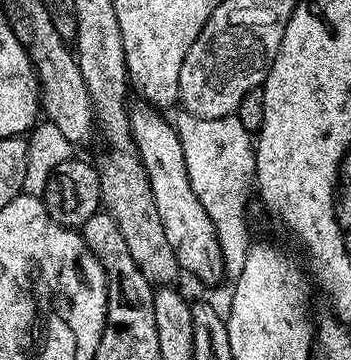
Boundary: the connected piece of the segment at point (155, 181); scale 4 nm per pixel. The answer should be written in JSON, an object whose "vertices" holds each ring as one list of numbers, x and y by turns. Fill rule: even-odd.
{"vertices":[[142,99,136,100,136,102,136,105,132,104,129,109,131,115,131,137,135,140,139,158,145,167,149,183,153,187,153,199,157,199,157,211,161,215,161,223,165,227,165,235,169,239,169,247,175,249,175,254,179,260,179,268,184,274,192,273,197,280,204,281,207,285,215,285,222,277,225,277,221,243,217,239,217,231,213,227,213,219,209,219,205,207,201,207,201,199,197,199,197,195,193,193,193,187,189,183,189,175,185,167,185,151,181,147,181,141,175,131,174,124,168,118,166,121,163,118,166,116,155,106,147,104]]}

